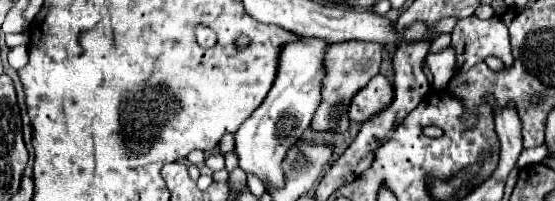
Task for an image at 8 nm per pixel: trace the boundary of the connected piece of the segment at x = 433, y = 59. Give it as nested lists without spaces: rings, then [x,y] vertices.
[[[449,44],[447,48],[435,52],[435,54],[427,54],[425,58],[425,66],[431,70],[433,74],[433,88],[447,88],[451,76],[455,74],[455,56],[453,56],[453,46]]]

